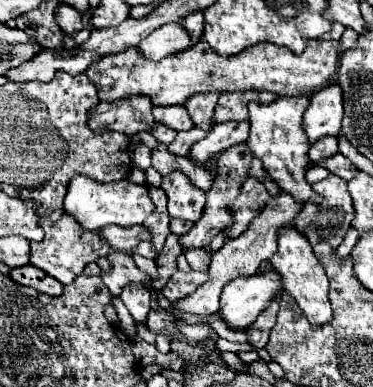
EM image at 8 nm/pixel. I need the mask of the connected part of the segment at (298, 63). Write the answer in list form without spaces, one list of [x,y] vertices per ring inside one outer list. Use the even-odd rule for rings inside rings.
[[[200,40],[194,48],[170,54],[160,62],[148,62],[138,54],[138,48],[128,48],[120,54],[104,56],[100,62],[86,70],[86,76],[98,88],[102,102],[114,102],[130,96],[148,96],[154,106],[186,104],[190,94],[200,92],[236,92],[236,90],[266,90],[276,96],[312,96],[322,90],[334,78],[340,60],[340,40],[312,42],[300,56],[286,46],[274,46],[260,42],[242,50],[234,58],[222,58],[206,40]]]

